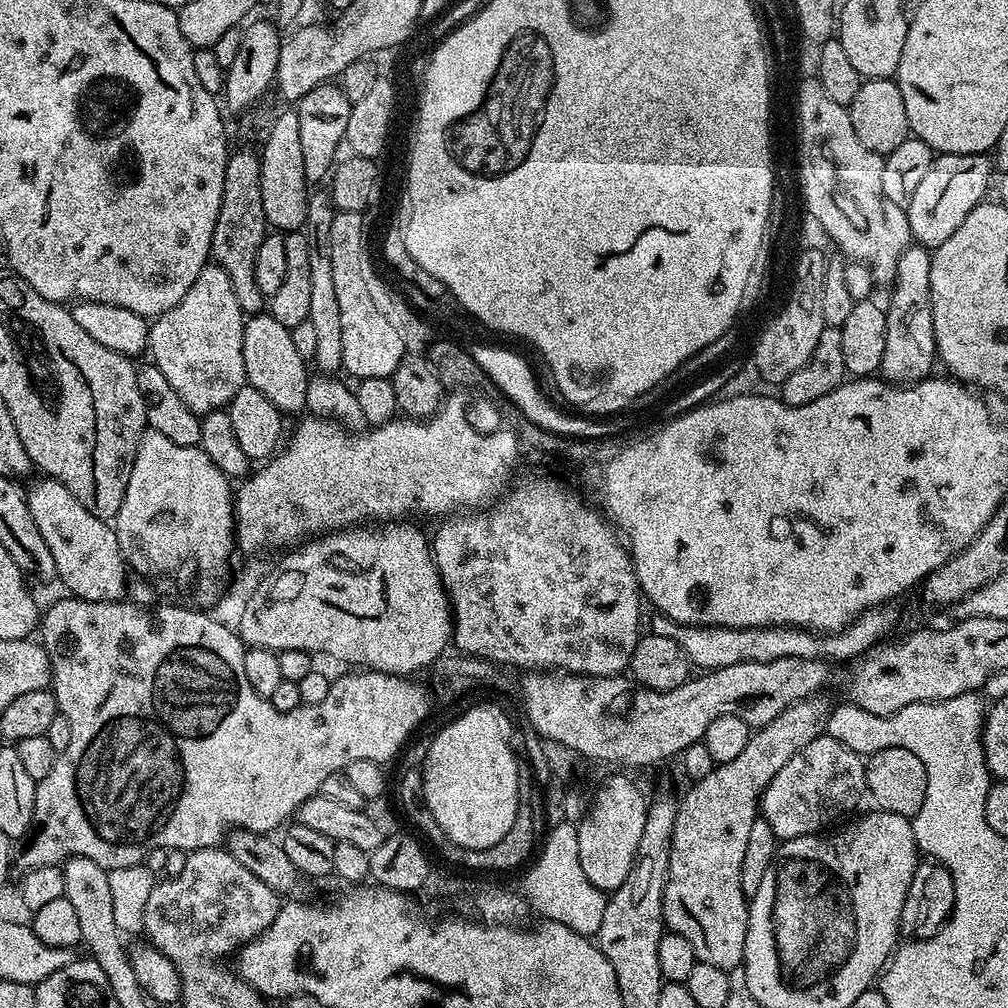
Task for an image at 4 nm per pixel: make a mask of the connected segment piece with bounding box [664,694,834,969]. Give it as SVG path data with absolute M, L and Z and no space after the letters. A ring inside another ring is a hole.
M824 694L807 696L805 700L794 702L794 706L786 706L786 710L782 710L782 714L778 714L778 718L774 718L774 722L770 722L765 728L755 729L749 735L746 747L743 748L742 754L738 754L738 758L734 758L734 762L716 765L716 769L710 774L706 774L706 778L695 781L691 785L692 789L685 794L684 800L682 796L682 799L679 801L676 809L676 817L674 818L674 838L670 842L668 880L665 882L664 923L667 931L682 934L682 938L686 938L686 942L690 942L690 946L694 946L694 954L699 963L727 969L743 965L744 951L746 950L746 930L748 929L748 905L750 900L749 897L742 894L740 879L742 878L742 857L746 854L746 841L750 835L750 826L754 826L754 822L758 818L760 795L766 790L766 786L770 786L774 774L778 774L778 770L782 770L782 766L786 766L786 762L790 762L790 758L794 758L794 754L798 754L803 748L810 746L810 742L814 742L814 738L827 733L828 720L831 718L834 704L833 701L828 701L826 697L827 695Z

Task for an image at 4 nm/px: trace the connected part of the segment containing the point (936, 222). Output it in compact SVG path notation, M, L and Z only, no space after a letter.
M945 152L935 155L925 177L905 207L913 241L929 250L946 242L965 221L970 210L985 199L984 194L987 188L989 191L992 182L990 174L993 175L993 172L991 159L983 153L960 155Z

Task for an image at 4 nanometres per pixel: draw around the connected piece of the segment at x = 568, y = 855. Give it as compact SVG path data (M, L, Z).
M572 822L559 823L549 830L545 840L543 837L538 855L531 861L527 869L529 872L524 876L522 895L528 901L531 911L537 912L537 917L557 920L562 922L562 926L570 926L570 930L592 938L597 935L602 923L608 896L599 892L590 878L582 874L582 862L578 862L577 825Z

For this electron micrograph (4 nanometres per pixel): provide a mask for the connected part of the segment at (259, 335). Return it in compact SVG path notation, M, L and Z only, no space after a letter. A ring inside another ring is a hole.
M267 314L249 315L244 321L242 362L246 366L247 383L253 384L258 390L262 390L262 394L266 394L266 398L270 398L270 402L274 402L274 406L280 413L289 414L288 412L300 411L303 413L305 411L306 390L308 389L310 372L304 369L304 364L306 364L305 357L300 356L297 348L294 347L291 328L282 326L282 322L278 322Z

